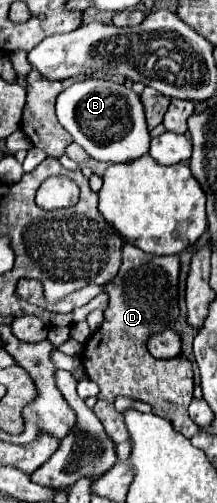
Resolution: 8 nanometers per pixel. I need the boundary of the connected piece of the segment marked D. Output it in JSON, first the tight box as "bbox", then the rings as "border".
{"bbox":[19,244,199,442],"border":[[[123,244],[123,264],[111,288],[105,286],[85,286],[77,292],[67,294],[55,304],[49,304],[43,296],[43,284],[39,280],[23,280],[19,282],[19,296],[37,306],[71,306],[71,308],[47,308],[51,312],[71,312],[91,298],[95,298],[101,290],[109,294],[109,306],[105,308],[105,320],[101,328],[91,334],[83,350],[83,368],[89,380],[97,382],[99,396],[95,404],[95,414],[103,422],[107,434],[113,442],[127,442],[129,432],[125,420],[119,420],[119,412],[113,408],[117,396],[129,396],[133,400],[141,400],[151,404],[151,412],[169,420],[173,430],[183,434],[185,438],[193,438],[199,432],[199,426],[189,418],[187,408],[193,398],[193,368],[190,360],[180,355],[171,360],[157,360],[147,352],[147,338],[153,332],[165,330],[179,316],[177,308],[177,276],[179,276],[179,258],[177,256],[151,256],[143,254],[143,250]]]}

